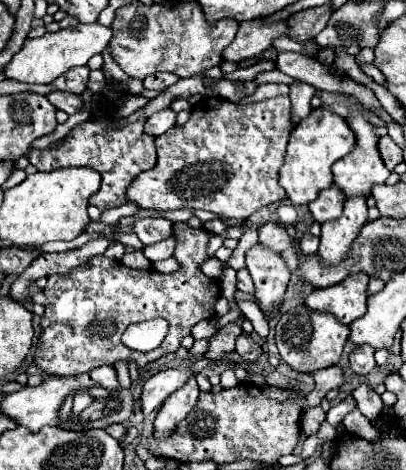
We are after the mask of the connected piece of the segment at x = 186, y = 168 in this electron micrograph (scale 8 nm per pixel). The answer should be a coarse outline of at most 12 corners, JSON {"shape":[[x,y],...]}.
{"shape":[[289,96],[203,98],[155,138],[141,208],[247,220],[277,184]]}

